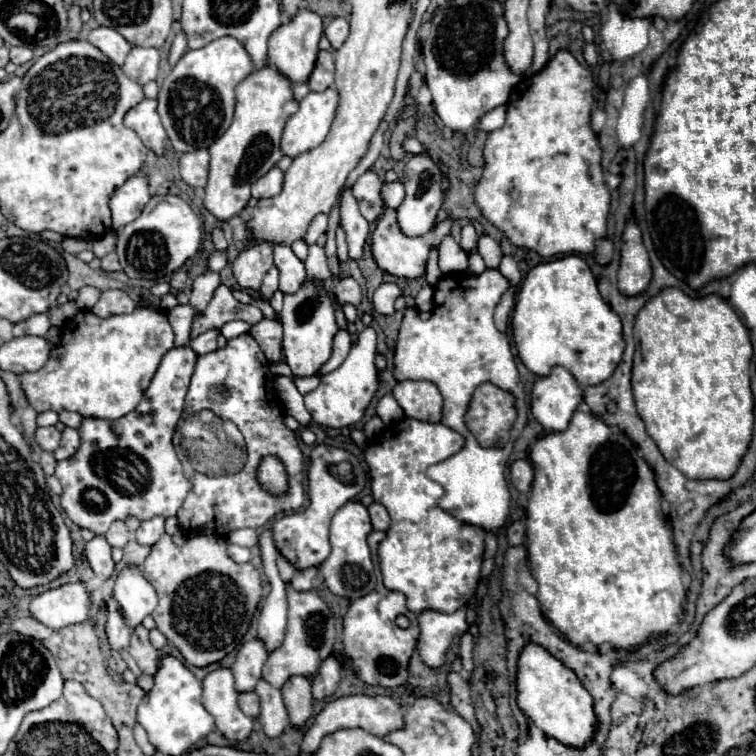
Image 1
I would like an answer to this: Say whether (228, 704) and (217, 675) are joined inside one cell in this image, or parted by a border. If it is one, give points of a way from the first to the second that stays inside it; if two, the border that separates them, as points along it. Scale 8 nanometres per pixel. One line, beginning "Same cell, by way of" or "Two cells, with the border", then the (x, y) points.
Same cell, by way of (226, 687)

